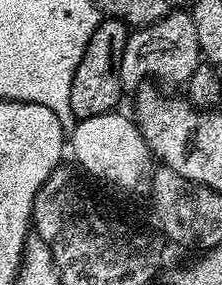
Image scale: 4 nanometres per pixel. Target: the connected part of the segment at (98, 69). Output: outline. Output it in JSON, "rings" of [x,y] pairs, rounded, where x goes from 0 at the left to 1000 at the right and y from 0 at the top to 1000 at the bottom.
{"rings":[[[464,60],[446,74],[432,112],[414,112],[414,140],[396,140],[396,168],[378,168],[360,239],[342,239],[342,267],[324,267],[315,347],[338,418],[500,396],[527,375],[514,368],[559,340],[541,281],[541,211],[559,196],[559,168],[590,116],[590,95],[536,63]]]}

